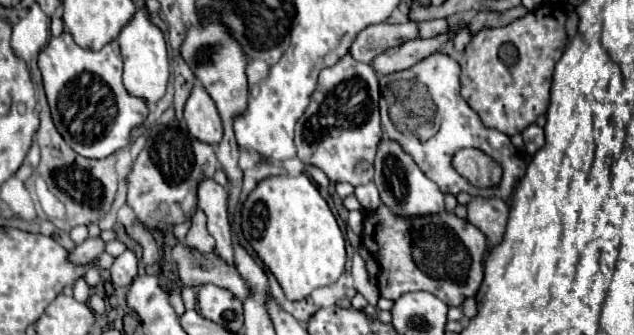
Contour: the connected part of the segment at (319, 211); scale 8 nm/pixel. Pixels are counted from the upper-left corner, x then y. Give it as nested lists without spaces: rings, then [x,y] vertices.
[[[301,173],[297,177],[279,175],[279,177],[263,179],[243,205],[241,229],[243,229],[245,239],[251,243],[251,247],[257,251],[257,255],[263,259],[263,263],[277,277],[277,281],[283,287],[285,297],[289,301],[305,299],[305,297],[309,297],[309,293],[313,289],[333,285],[345,271],[345,261],[347,261],[345,237],[343,237],[343,233],[337,225],[337,219],[331,213],[327,201],[321,197],[319,189],[305,173]]]

